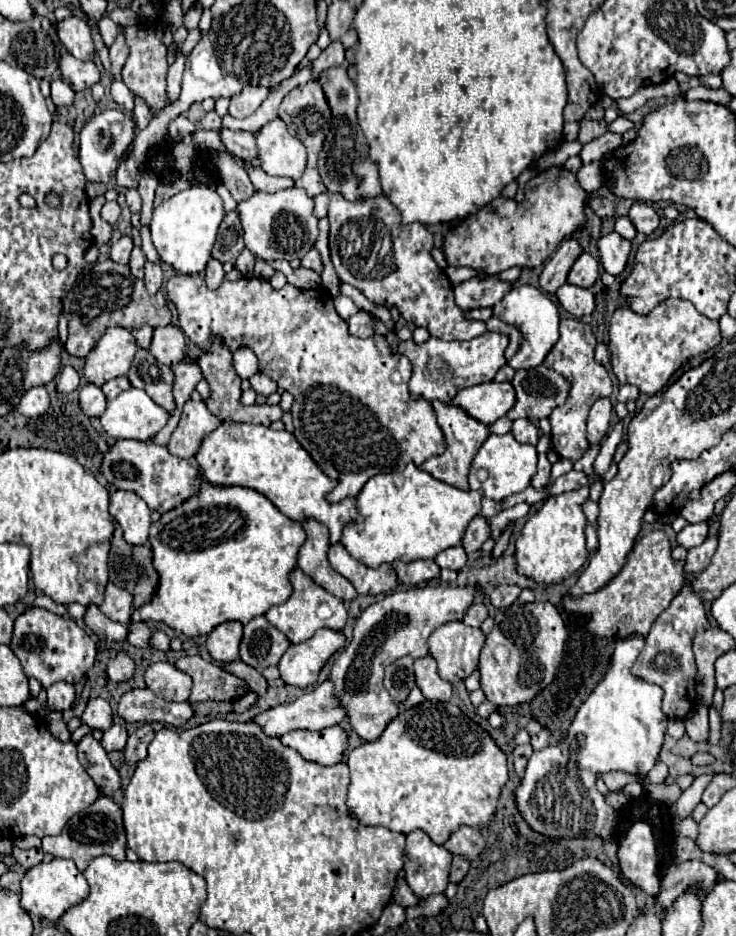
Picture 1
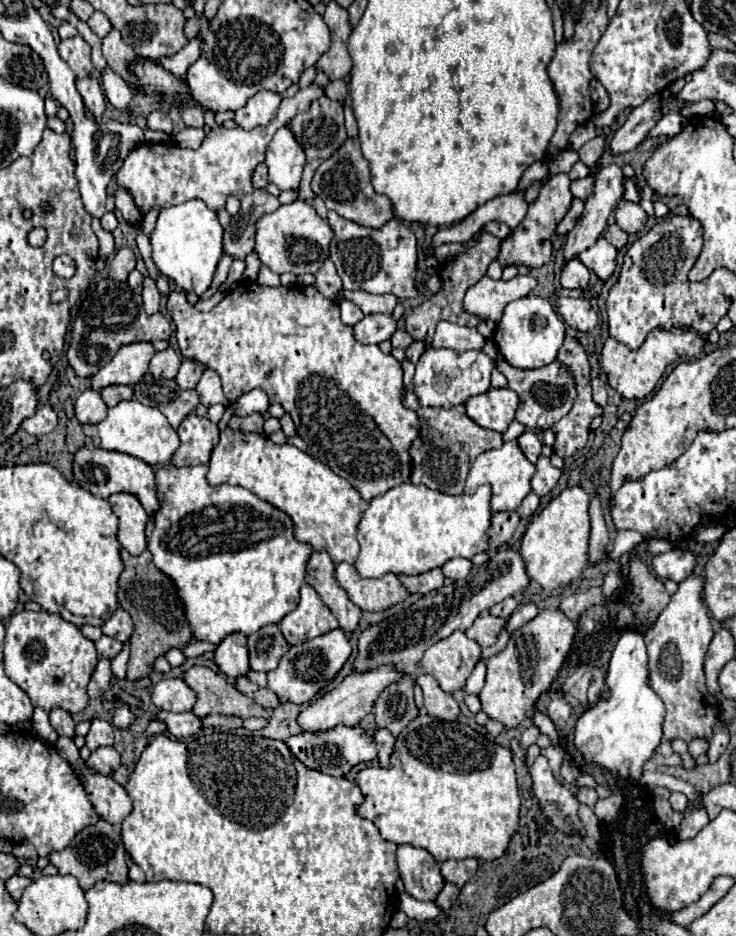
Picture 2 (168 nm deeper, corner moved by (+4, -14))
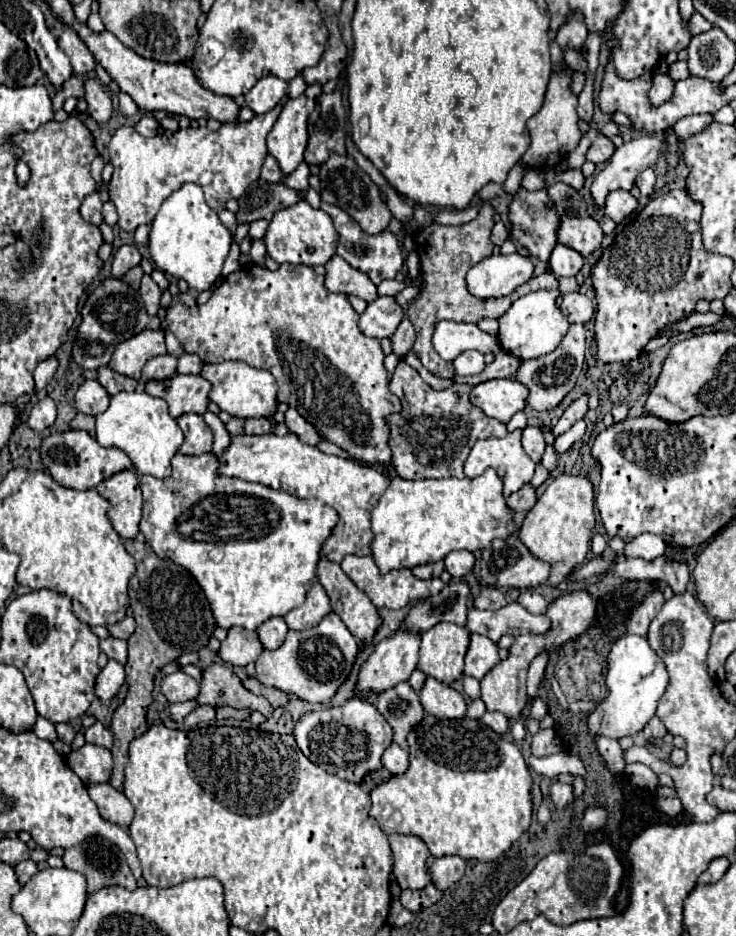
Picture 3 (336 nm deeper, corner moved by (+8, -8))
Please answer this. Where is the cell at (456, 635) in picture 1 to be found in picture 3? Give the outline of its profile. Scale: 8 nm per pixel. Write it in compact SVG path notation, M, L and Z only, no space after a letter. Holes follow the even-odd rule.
M440 622L422 634L418 668L444 684L462 678L470 632L464 626Z

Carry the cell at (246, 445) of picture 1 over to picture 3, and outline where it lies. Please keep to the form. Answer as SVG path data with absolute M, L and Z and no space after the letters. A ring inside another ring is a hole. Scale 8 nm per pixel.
M232 434L230 446L218 456L220 468L218 476L234 476L246 482L256 482L270 486L274 490L284 490L296 498L316 498L326 506L332 506L338 514L338 524L334 526L330 538L322 544L322 556L332 562L342 562L344 556L370 554L368 544L372 540L370 532L370 510L384 494L390 484L390 478L370 466L360 466L348 458L328 456L316 446L302 444L294 434L286 436L248 436Z

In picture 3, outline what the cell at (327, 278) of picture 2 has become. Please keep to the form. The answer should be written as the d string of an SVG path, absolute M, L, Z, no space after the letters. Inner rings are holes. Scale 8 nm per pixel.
M332 256L326 264L326 290L330 292L342 292L342 294L354 294L366 302L372 302L378 298L376 286L362 274L360 270L346 264L340 256Z

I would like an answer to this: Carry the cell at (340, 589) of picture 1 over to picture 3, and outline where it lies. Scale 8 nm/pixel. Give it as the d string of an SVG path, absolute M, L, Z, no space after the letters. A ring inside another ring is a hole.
M328 558L318 560L316 576L330 598L332 612L340 616L346 628L360 642L370 642L380 626L380 616L370 598L352 584L352 580L342 572L340 564Z

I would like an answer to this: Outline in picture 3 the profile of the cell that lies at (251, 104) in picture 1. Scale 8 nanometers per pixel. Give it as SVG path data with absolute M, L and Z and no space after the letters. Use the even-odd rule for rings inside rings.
M264 76L256 82L256 86L244 96L246 98L246 106L254 112L254 114L266 114L268 110L272 110L282 96L286 94L286 82L276 78L276 76Z

